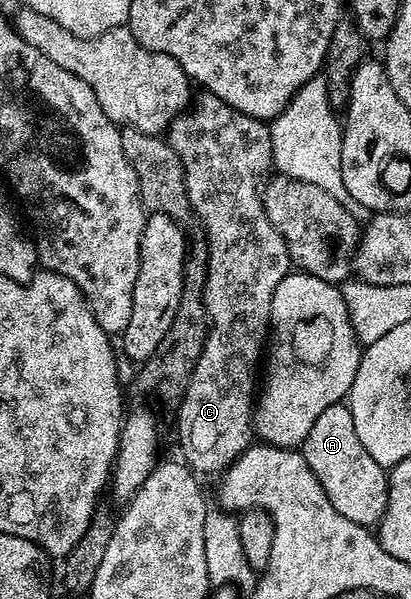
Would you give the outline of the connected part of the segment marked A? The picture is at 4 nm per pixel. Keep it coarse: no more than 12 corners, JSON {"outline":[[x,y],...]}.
{"outline":[[345,403],[312,422],[300,451],[348,522],[377,525],[388,472]]}

